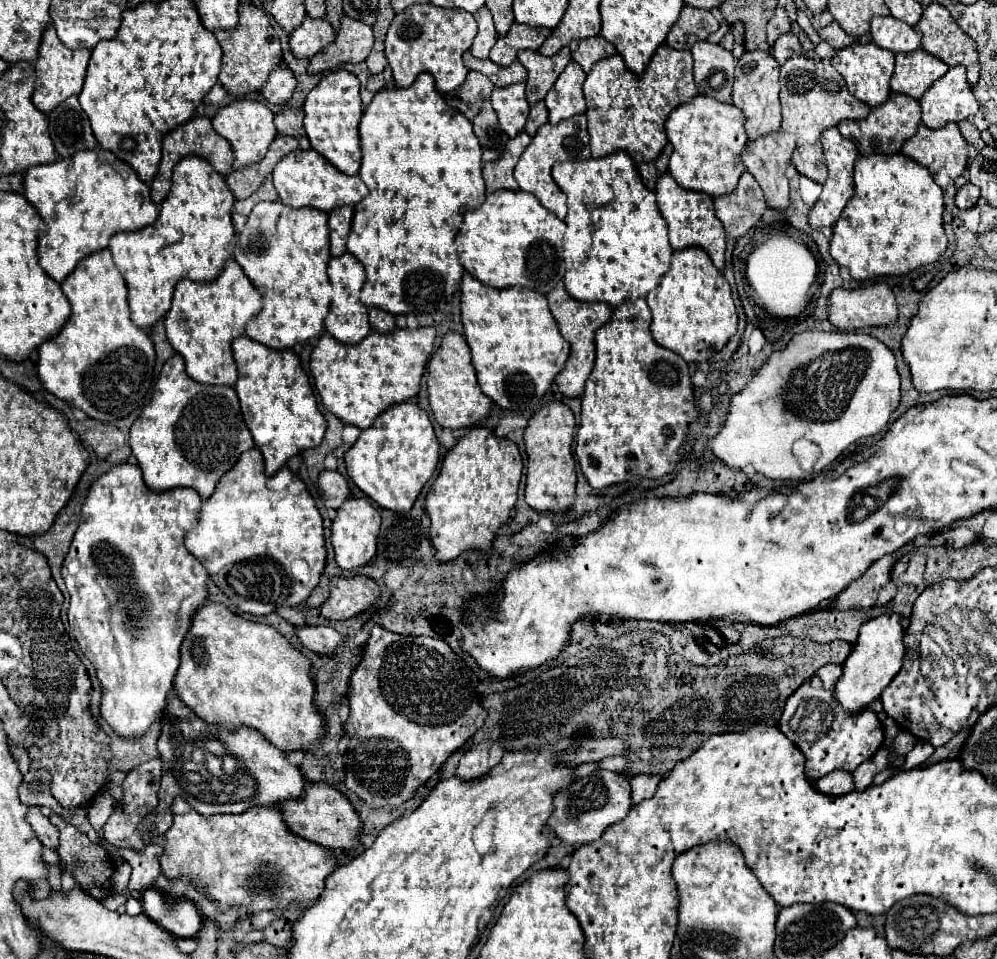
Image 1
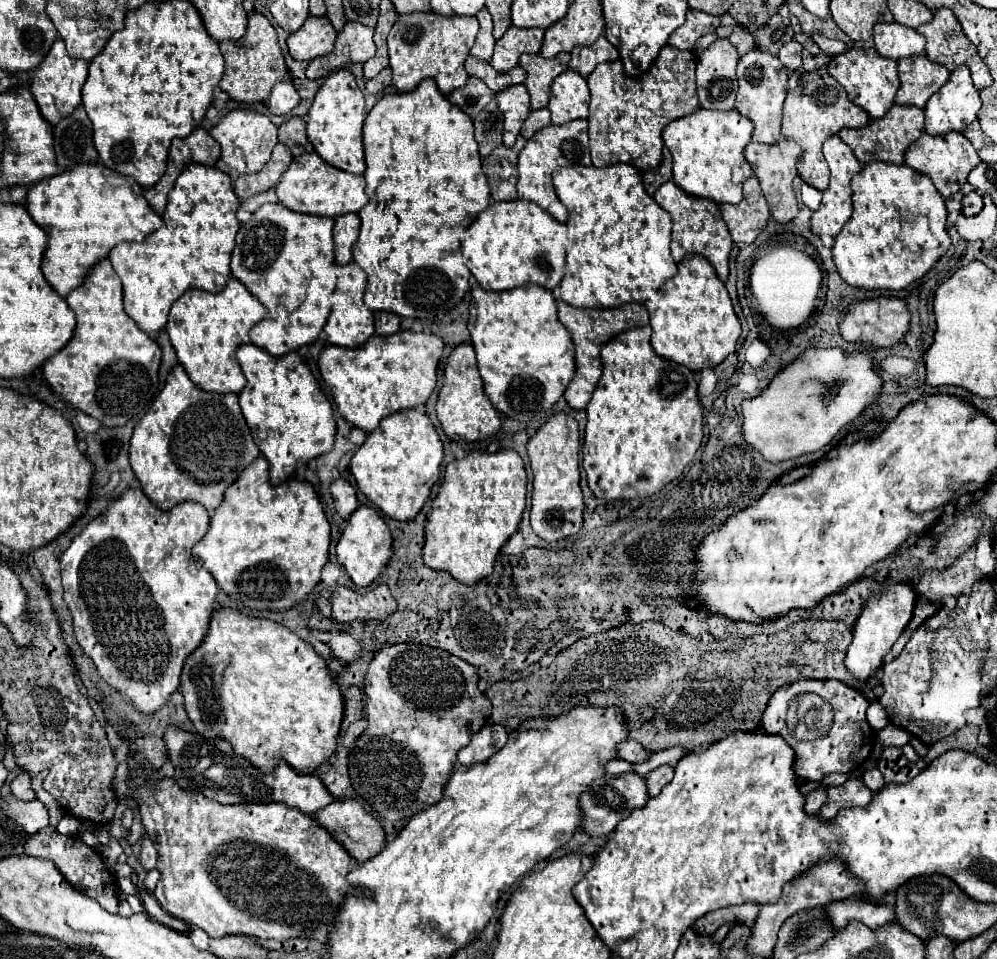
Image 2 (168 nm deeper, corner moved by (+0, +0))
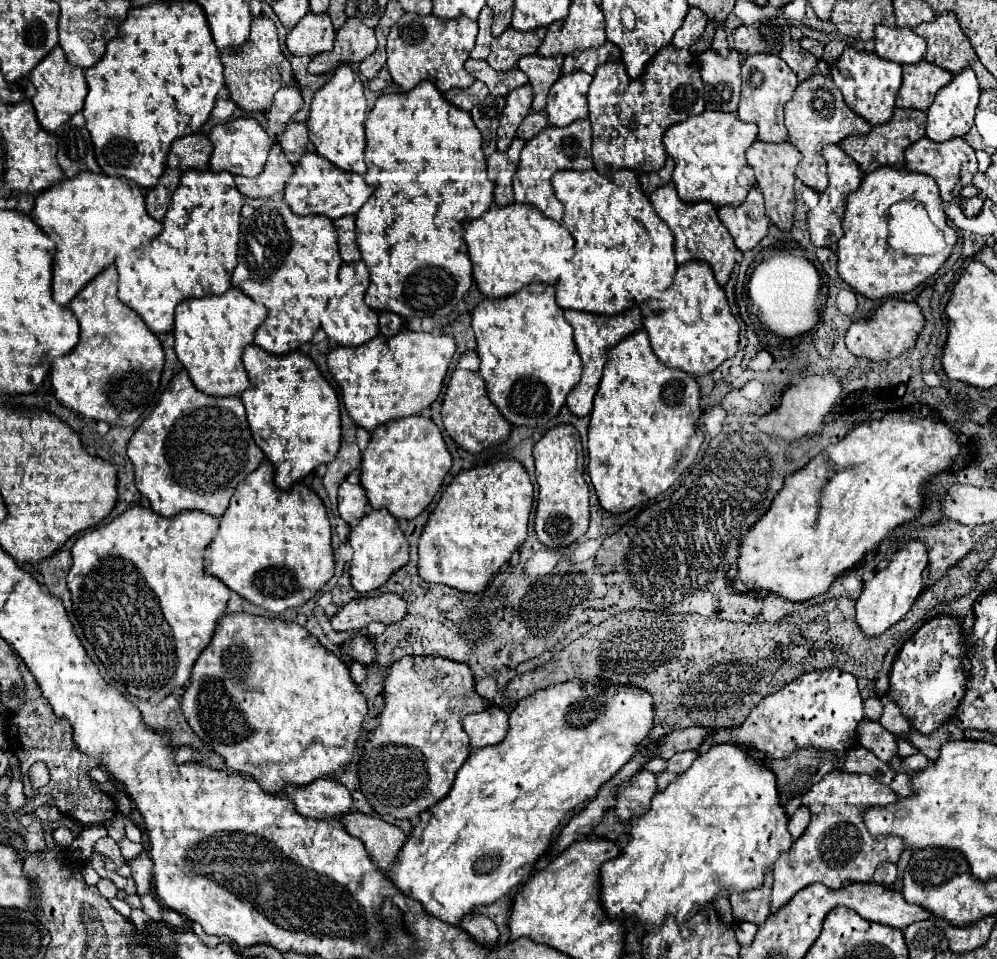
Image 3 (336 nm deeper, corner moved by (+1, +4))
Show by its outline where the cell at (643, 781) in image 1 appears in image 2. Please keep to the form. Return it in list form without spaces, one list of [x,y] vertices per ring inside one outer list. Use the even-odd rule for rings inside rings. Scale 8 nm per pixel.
[[[659,766],[657,770],[647,774],[647,788],[649,788],[649,796],[659,796],[661,788],[665,784],[669,784],[673,778],[673,768],[671,766]]]

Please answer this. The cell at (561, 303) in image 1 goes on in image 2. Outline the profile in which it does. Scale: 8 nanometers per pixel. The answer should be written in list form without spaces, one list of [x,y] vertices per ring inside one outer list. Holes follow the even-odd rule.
[[[557,300],[557,310],[559,310],[559,320],[571,332],[571,338],[575,344],[575,362],[577,362],[575,376],[565,390],[565,400],[573,410],[585,410],[585,406],[589,404],[591,394],[601,378],[601,372],[603,372],[601,346],[633,326],[647,326],[649,312],[643,304],[625,304],[619,308],[605,308],[603,310],[603,308],[575,308],[575,306],[569,306],[561,300]]]

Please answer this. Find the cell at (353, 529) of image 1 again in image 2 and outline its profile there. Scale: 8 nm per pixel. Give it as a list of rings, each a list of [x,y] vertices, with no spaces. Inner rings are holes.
[[[361,506],[345,522],[341,540],[337,544],[337,560],[345,566],[349,578],[355,582],[355,586],[363,588],[363,586],[369,586],[375,578],[379,578],[381,570],[389,564],[389,560],[393,556],[391,548],[393,548],[391,530],[385,524],[379,510],[369,508],[369,506]]]

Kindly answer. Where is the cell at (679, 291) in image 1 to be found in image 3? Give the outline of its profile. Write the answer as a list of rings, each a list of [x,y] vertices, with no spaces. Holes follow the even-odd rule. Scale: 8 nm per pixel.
[[[694,260],[694,262],[686,262],[686,264],[678,266],[672,286],[658,292],[654,299],[642,302],[640,310],[642,310],[644,328],[648,332],[652,350],[658,356],[658,360],[666,366],[680,368],[680,370],[684,370],[692,376],[704,376],[704,374],[712,372],[714,368],[718,368],[724,360],[732,358],[738,350],[740,326],[730,312],[730,306],[728,306],[728,300],[724,296],[722,286],[716,282],[716,278],[712,274],[712,268],[706,262]]]

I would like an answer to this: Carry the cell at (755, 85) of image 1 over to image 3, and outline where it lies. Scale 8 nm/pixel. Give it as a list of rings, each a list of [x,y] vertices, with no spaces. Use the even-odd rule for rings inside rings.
[[[752,54],[742,64],[742,94],[738,106],[738,118],[744,122],[754,122],[758,126],[758,140],[762,142],[786,142],[788,132],[784,128],[784,104],[792,98],[798,86],[796,72],[790,72],[782,64],[780,56],[774,54]]]

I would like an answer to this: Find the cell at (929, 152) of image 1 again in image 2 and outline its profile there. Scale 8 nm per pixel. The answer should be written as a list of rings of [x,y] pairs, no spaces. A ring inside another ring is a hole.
[[[923,132],[921,138],[917,142],[913,142],[905,154],[905,164],[921,174],[927,174],[943,198],[951,198],[955,192],[959,192],[961,186],[967,182],[969,172],[979,162],[981,160],[979,160],[973,144],[959,132],[951,132],[947,136],[929,136],[927,132]]]

